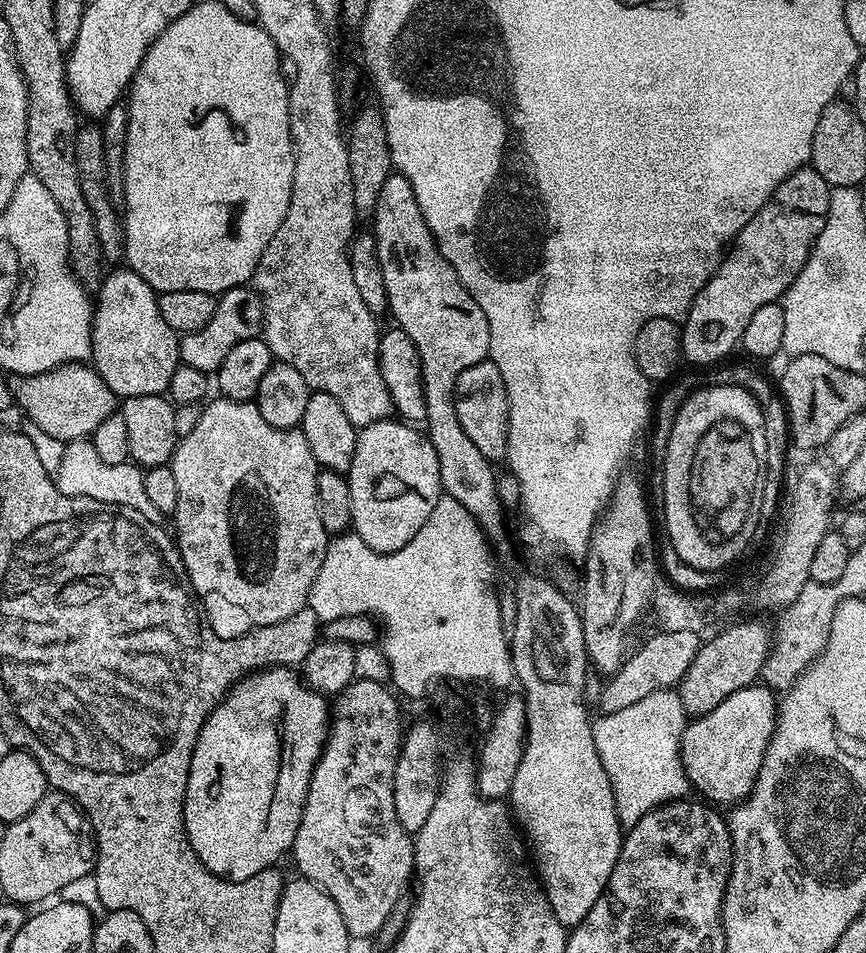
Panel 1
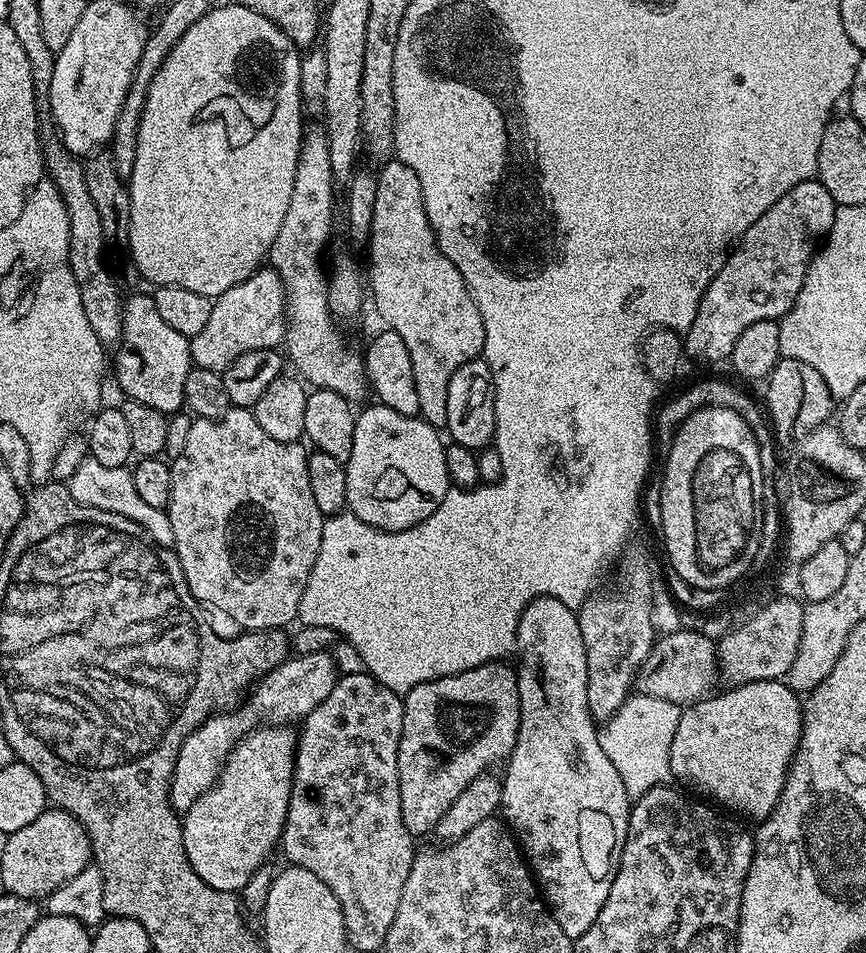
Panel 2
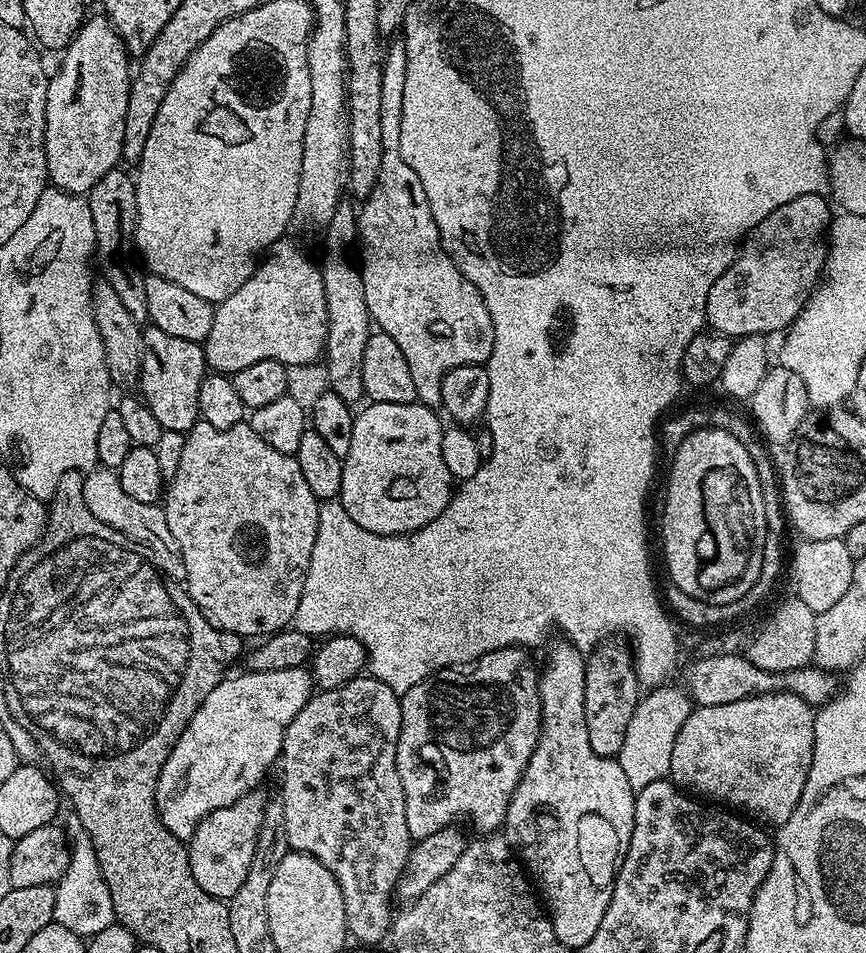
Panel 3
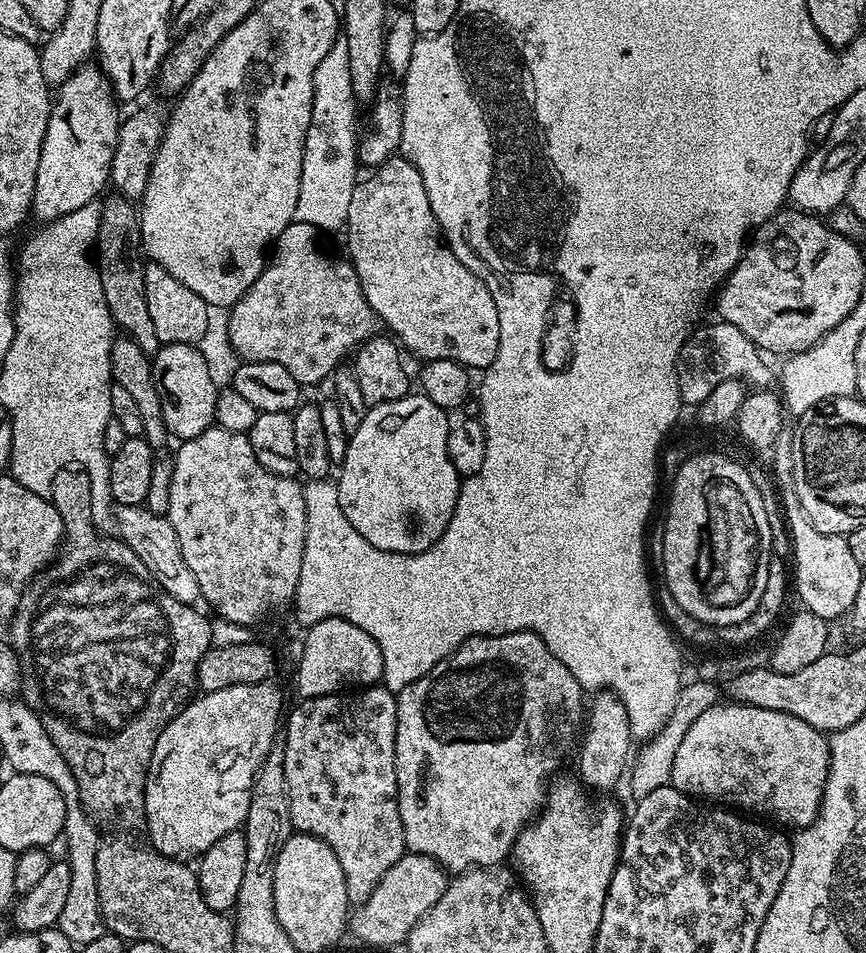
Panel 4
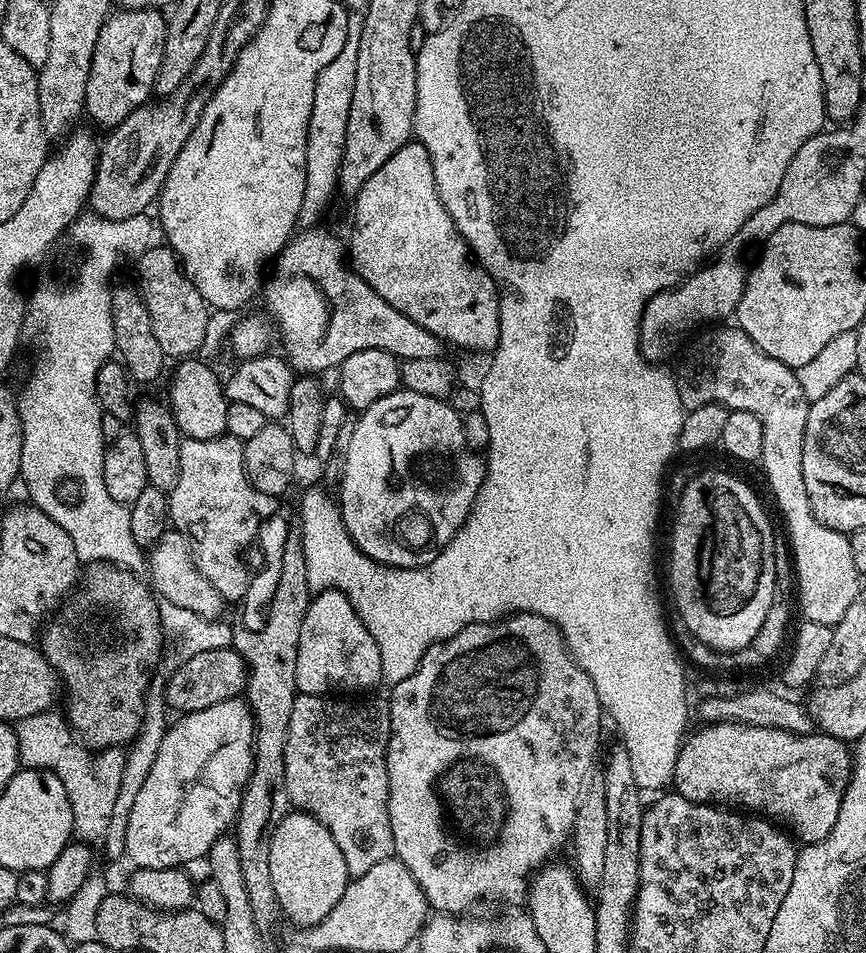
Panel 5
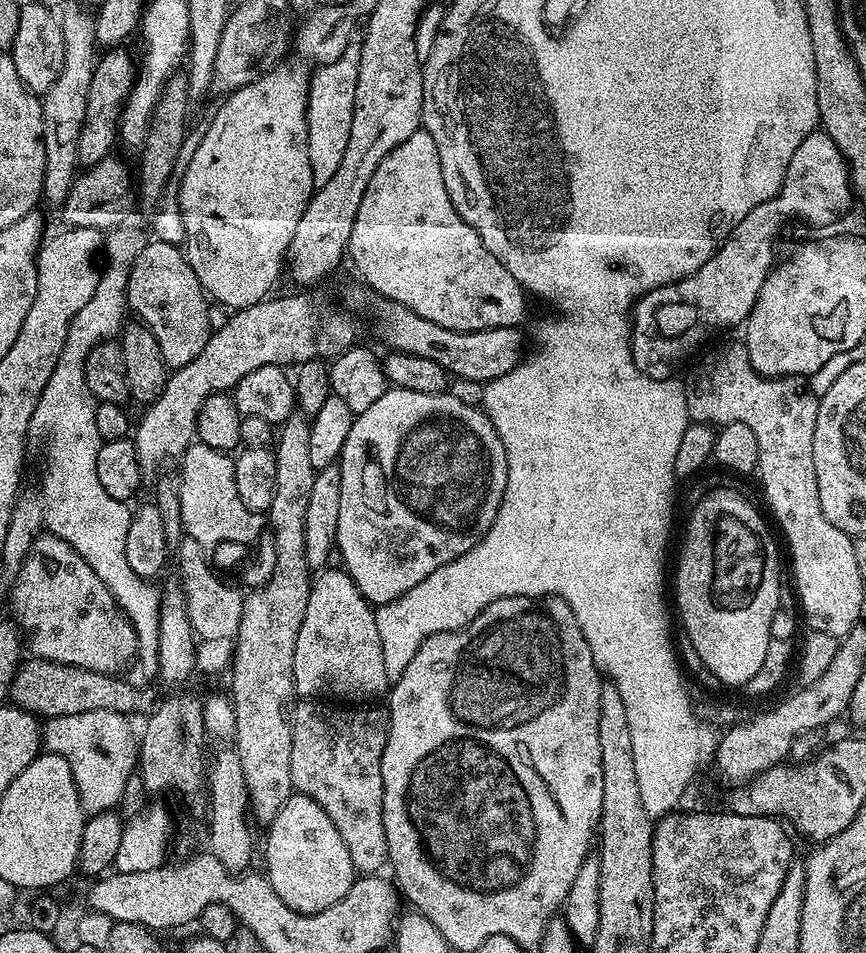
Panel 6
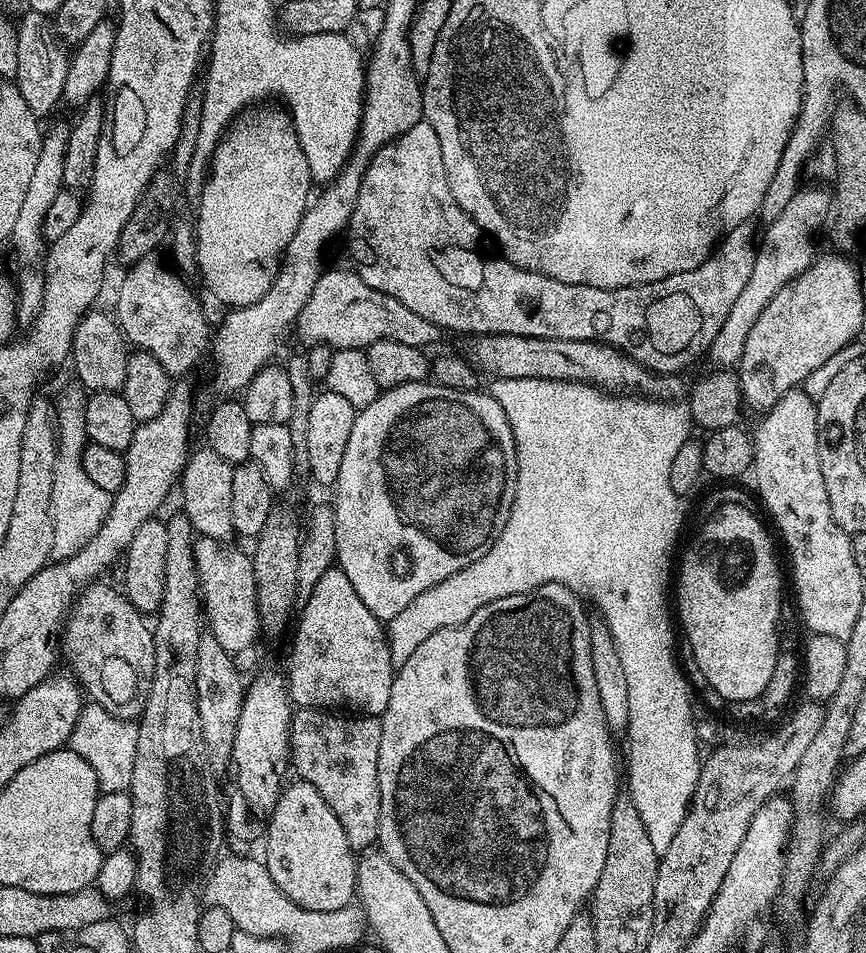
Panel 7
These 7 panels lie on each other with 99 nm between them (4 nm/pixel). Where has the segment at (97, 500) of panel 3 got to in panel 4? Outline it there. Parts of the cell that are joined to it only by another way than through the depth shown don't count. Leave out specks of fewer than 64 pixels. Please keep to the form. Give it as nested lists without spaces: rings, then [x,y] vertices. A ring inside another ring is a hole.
[[[121,504],[114,512],[114,526],[119,539],[130,546],[130,550],[134,550],[134,554],[138,554],[138,558],[142,558],[144,565],[150,569],[161,592],[170,594],[170,598],[183,604],[195,605],[201,599],[198,578],[194,578],[194,570],[186,566],[186,558],[182,558],[182,550],[178,546],[178,534],[174,534],[174,526],[170,526],[167,516],[154,514],[138,504]]]

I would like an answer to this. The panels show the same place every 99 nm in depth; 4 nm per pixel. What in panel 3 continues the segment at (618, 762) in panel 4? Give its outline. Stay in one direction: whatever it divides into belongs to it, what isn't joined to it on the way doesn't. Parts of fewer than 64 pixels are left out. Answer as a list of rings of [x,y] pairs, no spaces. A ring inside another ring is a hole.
[[[620,638],[602,640],[587,653],[584,673],[586,734],[590,738],[590,746],[599,756],[619,757],[622,741],[626,738],[626,726],[630,726],[630,718],[634,718],[634,710],[642,695],[633,649]]]

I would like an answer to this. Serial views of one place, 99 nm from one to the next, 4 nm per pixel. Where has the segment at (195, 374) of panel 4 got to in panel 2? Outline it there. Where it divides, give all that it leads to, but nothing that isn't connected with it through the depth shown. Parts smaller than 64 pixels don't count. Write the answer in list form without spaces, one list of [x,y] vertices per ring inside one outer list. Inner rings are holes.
[[[151,294],[124,300],[122,338],[115,352],[116,380],[127,399],[165,414],[175,414],[184,408],[186,374],[194,367],[192,346],[189,337],[178,334],[158,315]]]

